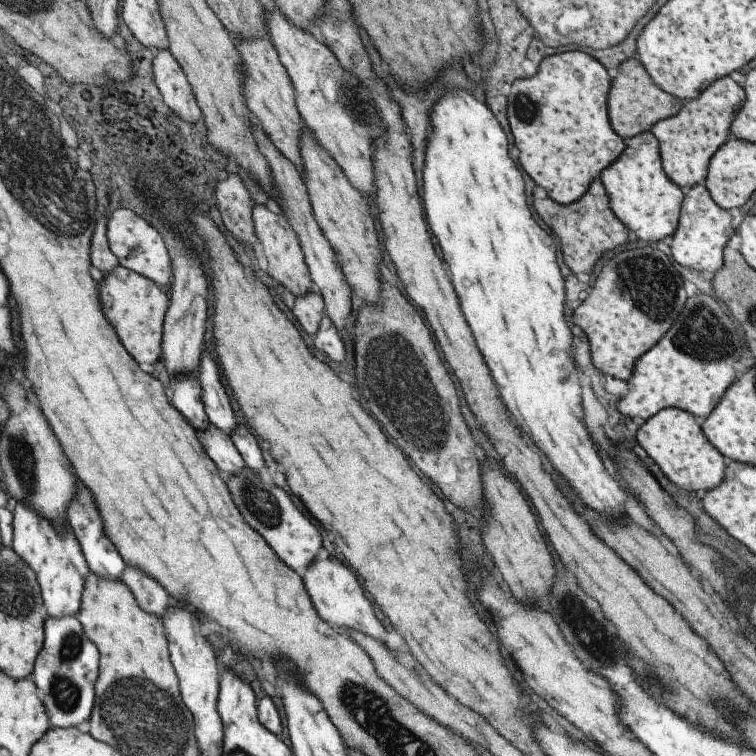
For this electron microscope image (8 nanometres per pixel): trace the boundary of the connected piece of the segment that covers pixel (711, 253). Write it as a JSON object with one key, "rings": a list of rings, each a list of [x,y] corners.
{"rings":[[[704,185],[685,190],[676,234],[672,236],[670,252],[672,259],[685,268],[696,272],[716,272],[724,264],[724,250],[727,242],[737,232],[732,227],[732,216],[725,208],[718,206]]]}

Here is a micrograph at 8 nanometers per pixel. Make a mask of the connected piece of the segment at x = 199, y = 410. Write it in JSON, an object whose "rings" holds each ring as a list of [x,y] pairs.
{"rings":[[[182,374],[182,376],[176,376],[176,380],[174,378],[170,380],[172,380],[172,390],[174,390],[172,404],[190,420],[194,428],[206,430],[210,422],[202,404],[199,380],[196,380],[194,374]]]}

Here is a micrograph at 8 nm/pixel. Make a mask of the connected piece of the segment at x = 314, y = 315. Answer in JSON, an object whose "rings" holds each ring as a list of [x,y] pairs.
{"rings":[[[274,283],[281,300],[290,308],[292,314],[298,318],[300,326],[314,334],[320,328],[322,318],[325,317],[325,302],[318,292],[312,290],[304,296],[294,296],[286,287]]]}

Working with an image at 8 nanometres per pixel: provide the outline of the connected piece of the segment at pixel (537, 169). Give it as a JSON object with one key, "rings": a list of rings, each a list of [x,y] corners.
{"rings":[[[569,51],[545,57],[534,78],[516,79],[508,94],[508,122],[520,150],[520,164],[530,178],[546,188],[548,196],[562,205],[580,200],[602,170],[614,164],[626,148],[626,141],[614,134],[608,116],[611,76],[600,61],[582,51]]]}

